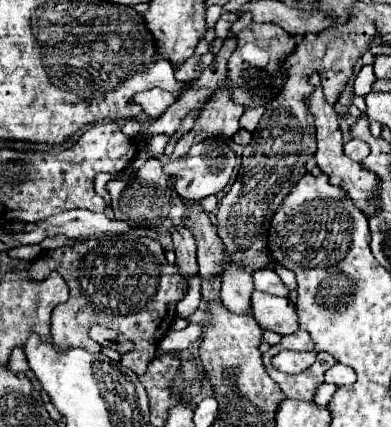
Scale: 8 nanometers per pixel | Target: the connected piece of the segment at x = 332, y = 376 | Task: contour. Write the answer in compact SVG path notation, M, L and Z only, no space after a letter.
M334 364L328 372L326 372L326 382L336 384L336 386L344 386L344 384L352 384L356 380L356 372L350 366L344 364Z

